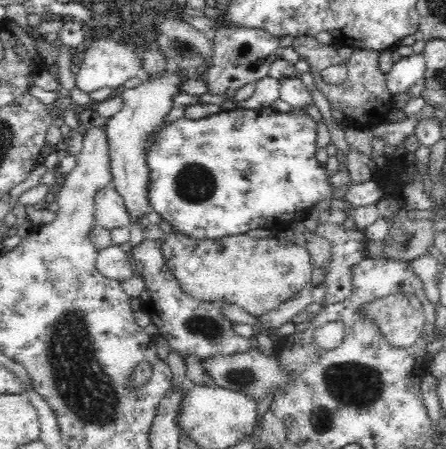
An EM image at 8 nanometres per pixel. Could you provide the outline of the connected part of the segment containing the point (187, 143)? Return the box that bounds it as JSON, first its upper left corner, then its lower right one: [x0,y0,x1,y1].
[146,107,335,239]

